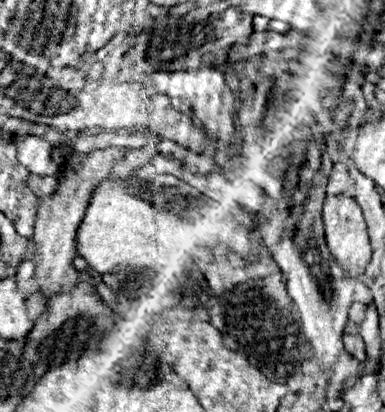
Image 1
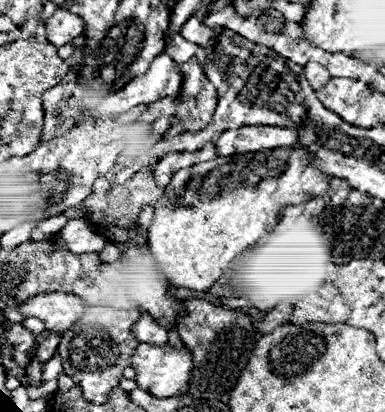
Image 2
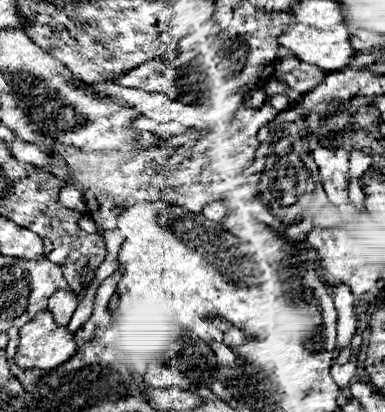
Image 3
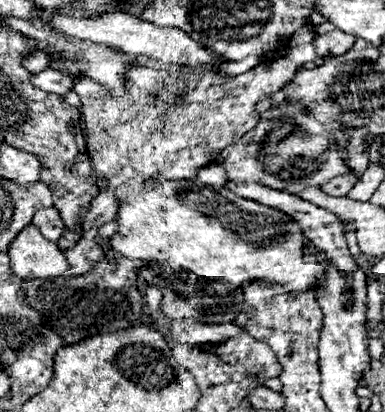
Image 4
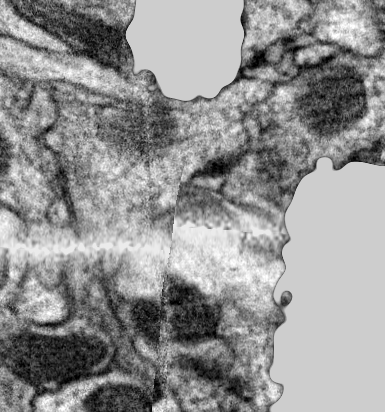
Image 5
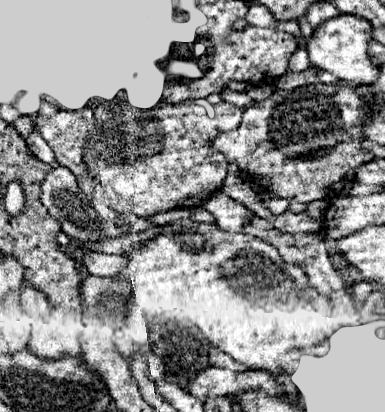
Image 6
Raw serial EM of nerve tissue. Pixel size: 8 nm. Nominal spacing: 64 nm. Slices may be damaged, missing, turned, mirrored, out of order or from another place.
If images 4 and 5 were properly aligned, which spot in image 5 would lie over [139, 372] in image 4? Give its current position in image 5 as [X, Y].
[117, 410]

